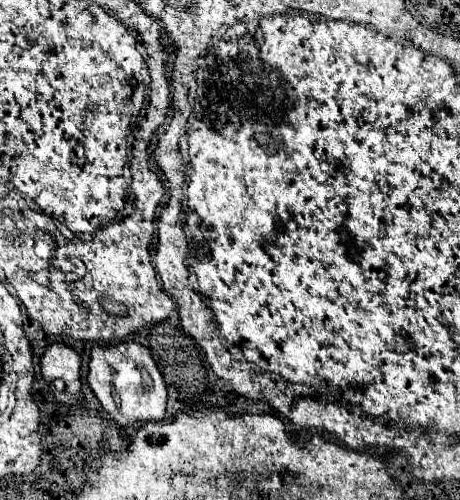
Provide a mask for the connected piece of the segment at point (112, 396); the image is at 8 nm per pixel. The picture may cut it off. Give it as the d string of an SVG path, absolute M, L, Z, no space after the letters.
M119 343L115 347L95 347L89 361L89 377L93 393L101 401L109 417L121 425L131 427L139 421L163 419L167 411L167 387L151 353L141 343Z

